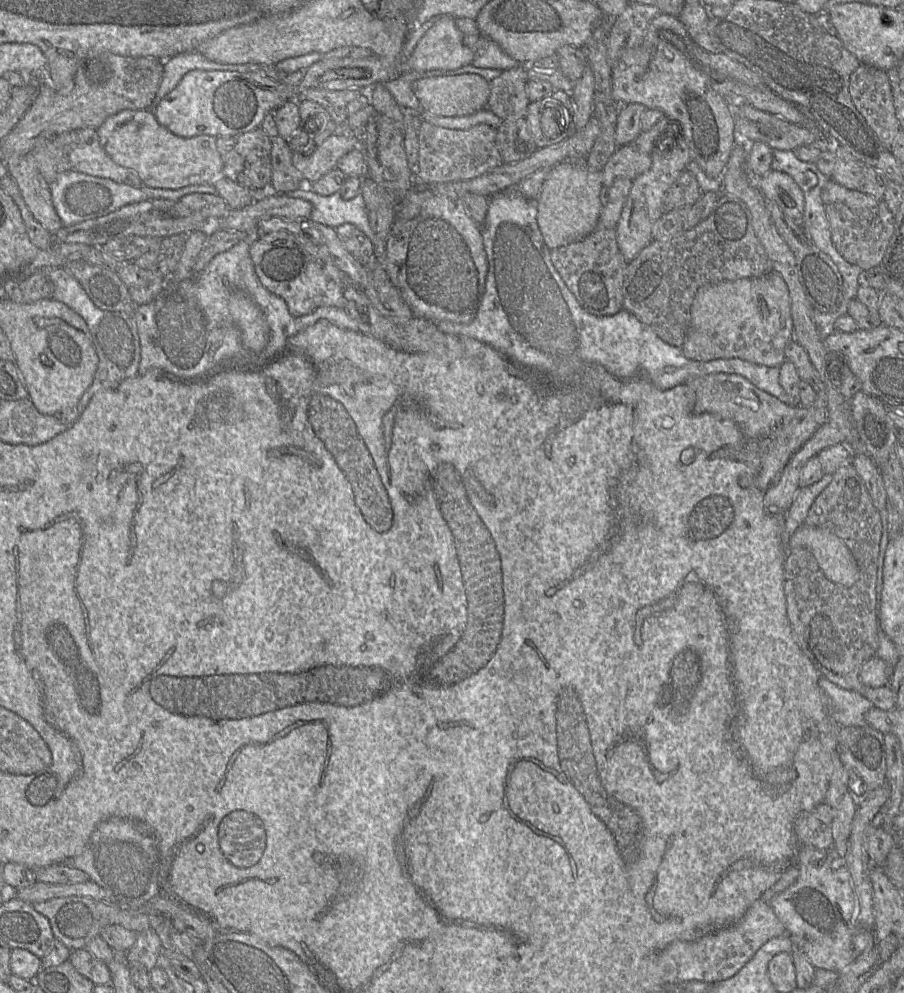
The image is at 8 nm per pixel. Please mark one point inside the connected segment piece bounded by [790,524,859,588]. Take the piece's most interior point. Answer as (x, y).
(834, 558)

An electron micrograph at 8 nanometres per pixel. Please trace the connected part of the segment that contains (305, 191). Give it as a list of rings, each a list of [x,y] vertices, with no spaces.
[[[302,183],[298,189],[285,195],[310,202],[313,206],[310,219],[315,222],[332,228],[344,223],[355,225],[371,240],[374,258],[383,266],[386,242],[380,240],[371,227],[362,192],[350,200],[345,200],[340,191],[330,196],[319,195],[311,189],[311,184]]]

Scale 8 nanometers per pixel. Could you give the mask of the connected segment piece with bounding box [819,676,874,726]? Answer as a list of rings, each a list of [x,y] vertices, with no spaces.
[[[822,676],[819,686],[828,699],[828,710],[838,725],[859,726],[866,724],[865,714],[874,706],[858,692],[843,689]]]

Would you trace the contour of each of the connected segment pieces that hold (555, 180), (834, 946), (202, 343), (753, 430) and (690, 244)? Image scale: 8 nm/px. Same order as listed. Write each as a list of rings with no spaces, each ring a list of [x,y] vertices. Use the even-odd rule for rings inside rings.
[[[562,162],[553,166],[535,201],[537,223],[550,250],[579,241],[597,227],[601,213],[602,171],[590,169],[584,162]]]
[[[802,846],[799,857],[799,875],[784,891],[770,902],[777,918],[783,923],[794,950],[801,950],[816,969],[840,974],[867,946],[876,944],[873,932],[859,927],[856,895],[846,859],[835,847],[815,849]]]
[[[251,239],[241,241],[217,254],[197,276],[192,275],[182,281],[169,281],[166,278],[161,292],[151,302],[137,307],[134,320],[140,341],[138,374],[168,373],[163,376],[180,379],[187,373],[185,367],[188,366],[176,371],[169,371],[170,367],[204,363],[202,359],[206,359],[208,355],[226,357],[226,365],[231,367],[239,362],[240,357],[249,355],[242,345],[240,331],[229,311],[230,289],[246,291],[265,315],[270,333],[268,344],[261,352],[262,357],[272,356],[277,361],[289,338],[319,320],[327,320],[342,329],[359,331],[357,322],[344,309],[337,307],[322,306],[304,316],[292,316],[285,300],[268,291],[259,281],[249,254],[251,243]]]
[[[792,340],[786,345],[784,352],[786,361],[796,367],[800,379],[809,383],[816,391],[815,401],[807,408],[787,405],[738,374],[709,374],[686,382],[695,393],[694,413],[710,413],[729,420],[746,437],[758,443],[761,466],[754,477],[739,479],[740,486],[744,488],[756,487],[765,492],[777,480],[795,452],[827,422],[826,388],[806,350]]]
[[[720,194],[706,219],[679,235],[652,241],[628,264],[623,309],[648,325],[663,342],[681,347],[690,326],[691,306],[701,287],[760,277],[772,270],[772,262],[755,235],[747,206],[734,196]]]

